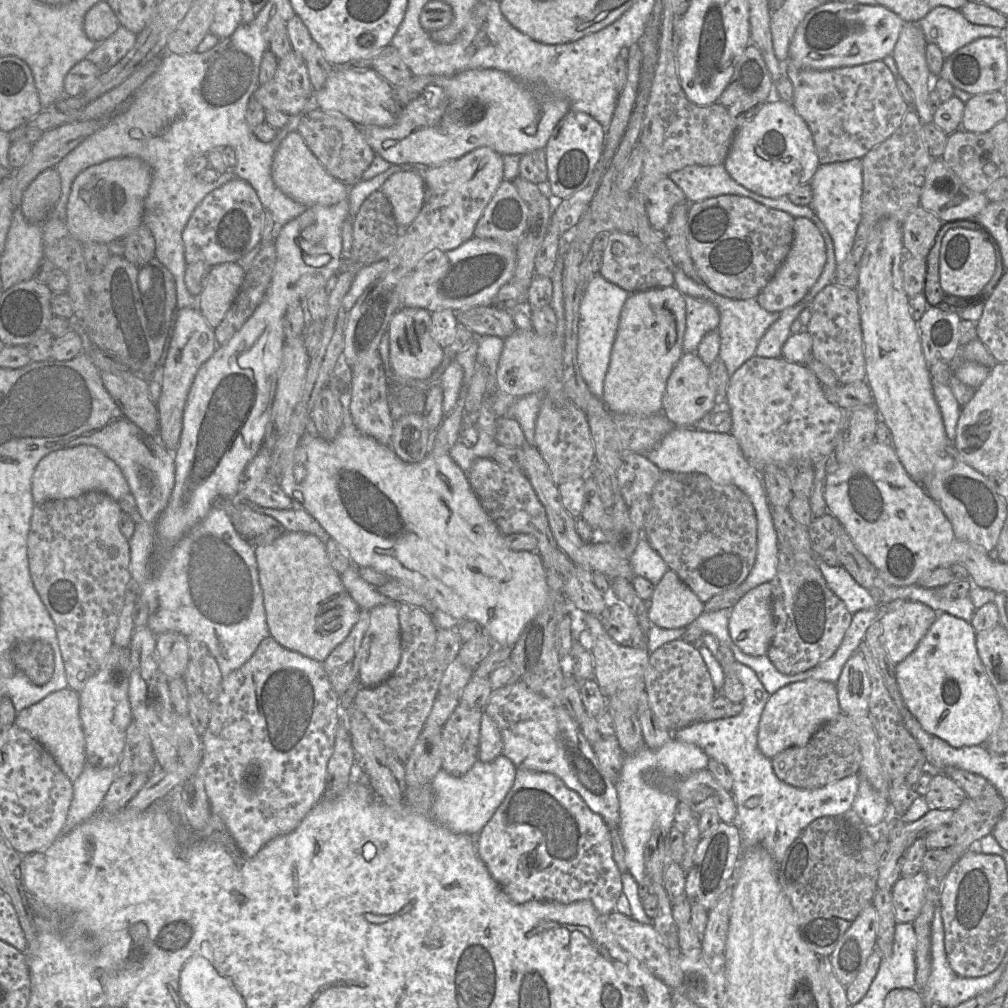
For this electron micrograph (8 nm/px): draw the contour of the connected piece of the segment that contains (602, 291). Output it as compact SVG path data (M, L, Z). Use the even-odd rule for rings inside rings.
M600 273L594 274L586 286L579 307L577 361L589 391L600 399L621 310L629 295L626 290L604 279Z

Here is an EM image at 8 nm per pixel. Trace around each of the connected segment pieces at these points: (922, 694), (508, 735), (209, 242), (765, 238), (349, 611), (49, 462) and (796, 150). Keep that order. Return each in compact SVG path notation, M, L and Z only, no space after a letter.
M938 613L916 649L896 664L895 674L909 711L928 733L952 747L984 745L999 728L1001 706L978 655L976 631L969 622Z
M518 681L493 690L484 711L501 733L503 756L519 769L557 776L568 789L578 793L594 813L601 816L610 830L620 828L616 783L603 773L592 744L563 704L543 697Z
M233 179L210 192L193 211L182 233L187 265L203 261L213 267L236 262L261 243L264 207L246 181Z
M722 195L690 203L687 242L699 281L726 298L757 298L792 247L794 219L785 211L736 195Z
M285 532L267 545L254 547L270 636L281 646L323 663L349 635L360 611L332 568L325 543L313 534Z
M78 445L54 451L40 460L33 473L32 496L35 504L74 498L89 492L101 492L116 501L130 492L120 468L95 446Z
M771 98L763 103L751 120L736 130L723 165L729 175L746 189L767 198L778 198L788 197L798 187L811 183L820 162L807 123L791 103Z

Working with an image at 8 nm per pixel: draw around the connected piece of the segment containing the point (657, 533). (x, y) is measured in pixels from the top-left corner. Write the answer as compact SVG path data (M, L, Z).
M661 473L651 493L651 509L643 534L668 569L674 571L703 603L738 587L747 578L757 554L757 520L748 496L739 488L717 484L702 473Z

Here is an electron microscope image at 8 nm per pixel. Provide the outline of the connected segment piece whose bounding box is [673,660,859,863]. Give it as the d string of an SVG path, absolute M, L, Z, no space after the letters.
M736 660L731 668L744 688L742 712L735 717L696 721L673 733L674 739L697 745L731 773L732 795L737 807L734 822L740 833L741 852L762 847L776 863L780 863L787 849L810 823L821 817L842 817L852 808L859 787L859 774L816 789L797 788L781 781L773 770L772 759L767 758L758 747L759 722L771 695L751 668Z

